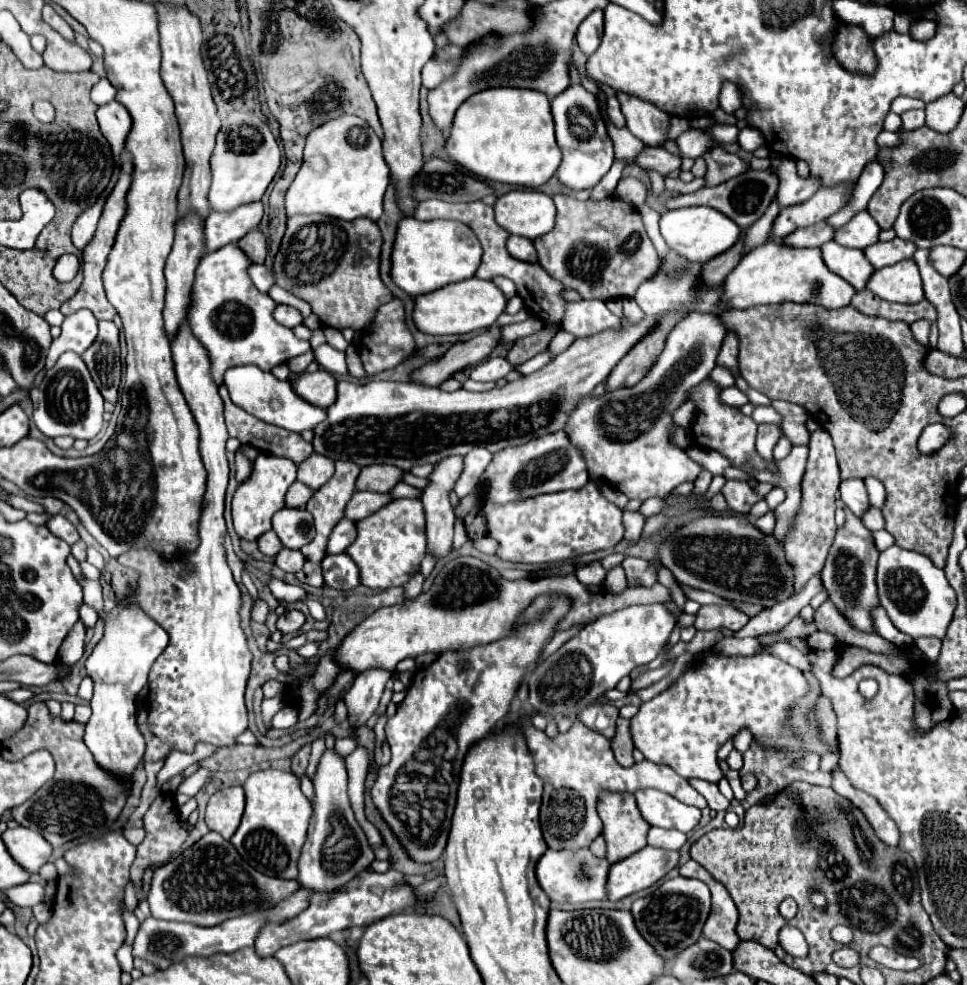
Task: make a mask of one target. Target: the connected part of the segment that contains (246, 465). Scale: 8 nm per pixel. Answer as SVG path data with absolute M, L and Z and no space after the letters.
M238 451L238 453L236 453L236 479L238 479L238 483L246 481L246 477L250 475L250 471L252 471L250 459L246 459L246 457Z

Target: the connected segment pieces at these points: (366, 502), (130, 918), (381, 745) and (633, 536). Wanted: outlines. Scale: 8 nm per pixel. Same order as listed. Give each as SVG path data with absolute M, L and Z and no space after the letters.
M356 491L352 499L346 503L344 517L358 521L362 517L368 517L370 513L378 511L384 503L390 503L390 495L382 493L370 493L370 491Z
M124 909L124 923L126 923L126 931L128 931L124 943L126 943L126 945L132 945L132 941L134 941L134 937L136 937L136 931L138 931L140 923L138 923L138 919L134 917L134 913L128 913L128 909Z
M384 714L378 719L374 727L374 733L376 737L374 761L379 767L388 764L391 759L391 751L386 741L386 735L384 731L386 722L387 717L386 714Z
M624 511L624 515L622 515L622 523L624 523L623 540L634 541L640 537L642 519L644 519L644 515L640 515L640 513L634 513L634 511Z

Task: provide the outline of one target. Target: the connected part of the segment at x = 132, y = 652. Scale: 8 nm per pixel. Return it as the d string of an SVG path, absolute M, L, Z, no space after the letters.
M128 587L126 597L112 611L102 613L104 635L86 659L86 671L94 681L94 697L90 701L92 717L86 723L84 743L100 767L128 777L134 773L144 753L144 741L136 727L136 695L146 685L152 663L168 645L168 633L132 601L134 597L136 587Z

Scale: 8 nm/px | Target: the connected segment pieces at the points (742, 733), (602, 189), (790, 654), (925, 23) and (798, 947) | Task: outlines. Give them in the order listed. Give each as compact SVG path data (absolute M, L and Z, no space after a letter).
M741 729L734 737L734 747L742 754L748 749L753 737L749 729Z
M630 159L630 161L614 161L614 165L612 165L612 169L610 169L610 173L606 173L606 177L590 191L590 201L604 201L606 197L612 197L614 195L614 191L616 191L616 185L618 185L618 181L620 181L620 177L622 177L622 171L628 167L628 165L632 165L632 163L636 163L636 159Z
M790 641L774 643L774 645L770 645L770 649L772 649L774 653L778 653L778 657L784 657L784 661L786 661L786 663L790 663L790 665L794 665L794 667L798 667L798 669L802 669L802 671L806 671L806 673L812 669L810 659L808 659L808 653L804 653L804 651L796 649Z
M918 19L918 21L912 21L912 25L910 25L910 37L918 39L918 41L926 41L934 33L936 33L936 23L934 21Z
M792 925L782 927L782 931L779 933L779 945L790 955L806 955L808 953L804 935Z

